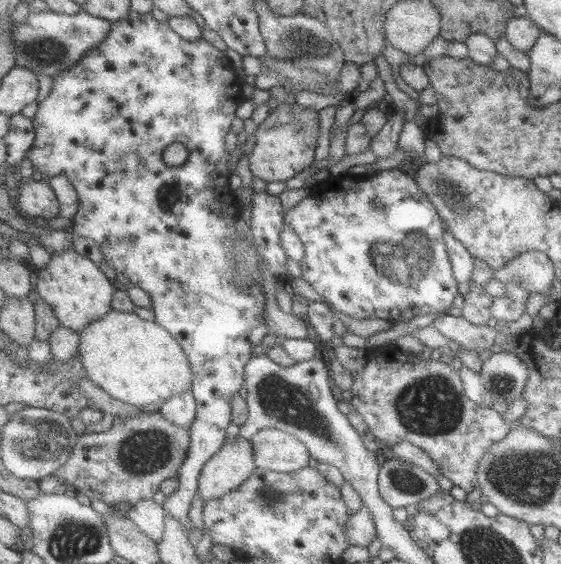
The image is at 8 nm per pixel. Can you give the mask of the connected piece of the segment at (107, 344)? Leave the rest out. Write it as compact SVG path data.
M114 310L104 318L80 332L82 334L81 355L89 369L90 377L114 397L140 407L163 406L181 393L195 387L195 371L189 353L165 326L157 321L148 321L131 312Z

